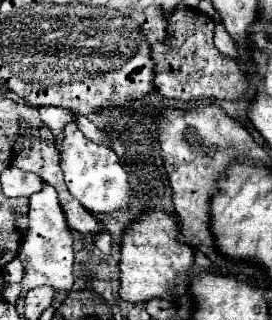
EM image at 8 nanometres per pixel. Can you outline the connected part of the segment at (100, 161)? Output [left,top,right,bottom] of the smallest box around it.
[58,122,132,214]

